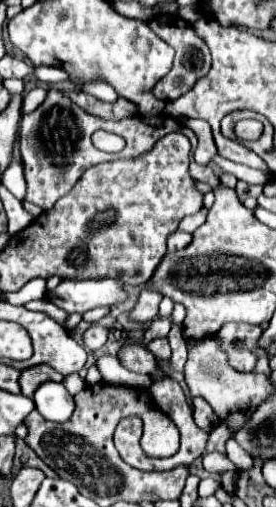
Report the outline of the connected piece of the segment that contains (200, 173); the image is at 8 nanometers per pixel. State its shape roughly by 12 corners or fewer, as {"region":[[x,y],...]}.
{"region":[[192,164],[192,176],[214,190],[222,184],[210,166]]}

